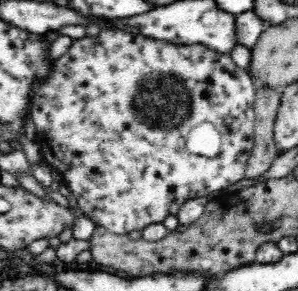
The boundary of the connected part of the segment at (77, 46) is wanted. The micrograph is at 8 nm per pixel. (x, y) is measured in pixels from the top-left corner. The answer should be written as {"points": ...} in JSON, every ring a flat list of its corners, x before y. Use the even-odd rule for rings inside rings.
{"points":[[106,29,98,32,97,35,89,35,85,38,77,40,72,39,70,46,68,49,66,49,66,52,62,56,58,57,58,59,52,60,51,64,52,69,50,69,50,73,46,75,46,79,40,83,40,87,38,87,35,91,35,100,31,109,31,115,36,125,36,135,34,141,39,147,39,156,41,157,42,161,46,162,61,176,62,181,64,181,69,188,72,201,76,202,76,205,79,206,81,212,88,216,88,218,96,225,101,225,109,232,120,235,128,234,132,230,140,231,145,225,154,222,162,222,168,215,176,215,180,205,182,205,184,201,194,199,194,197,213,197,214,195,224,193,224,189,226,189,228,185,232,185,232,183,236,183,236,181,240,181,240,179,245,178,245,169,248,165,248,159,250,159,252,149,254,147,253,133,255,124,255,95,257,84,253,83,253,79,250,78,250,75,246,74,244,70,236,66,236,62,231,58,231,56,210,51,210,49,208,49,205,45,182,45,170,41,146,37,140,33,134,34,132,32,128,32,128,30]]}

